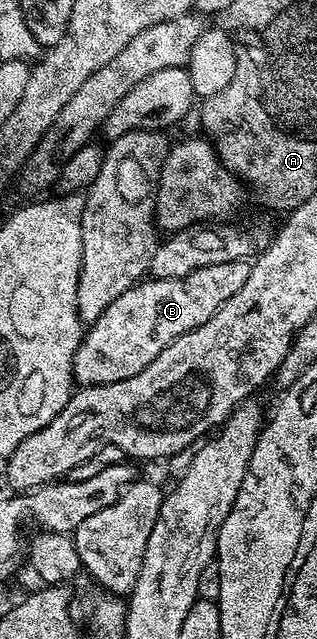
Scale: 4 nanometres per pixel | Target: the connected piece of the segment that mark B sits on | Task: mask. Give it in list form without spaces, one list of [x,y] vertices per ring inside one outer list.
[[[250,260],[220,262],[216,266],[200,266],[184,278],[167,280],[143,278],[128,290],[124,290],[124,294],[120,294],[120,298],[115,298],[112,306],[108,306],[108,310],[104,310],[104,314],[100,314],[100,318],[96,318],[96,322],[89,325],[82,341],[78,343],[78,349],[74,355],[75,385],[124,382],[140,374],[140,370],[144,370],[144,366],[148,366],[148,362],[152,362],[156,354],[160,354],[160,350],[164,350],[173,340],[180,338],[180,334],[188,334],[188,330],[196,330],[196,326],[204,326],[204,322],[208,322],[208,318],[212,318],[212,314],[216,314],[216,310],[220,310],[220,306],[224,306],[224,302],[228,302],[232,294],[238,293],[240,286],[248,282],[250,265]]]

